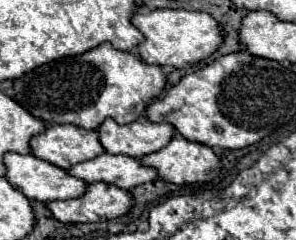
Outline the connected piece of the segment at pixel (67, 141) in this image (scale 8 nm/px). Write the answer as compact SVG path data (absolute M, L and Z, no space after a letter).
M48 126L46 132L32 138L30 146L34 156L66 170L106 152L98 130L84 130L80 126Z

